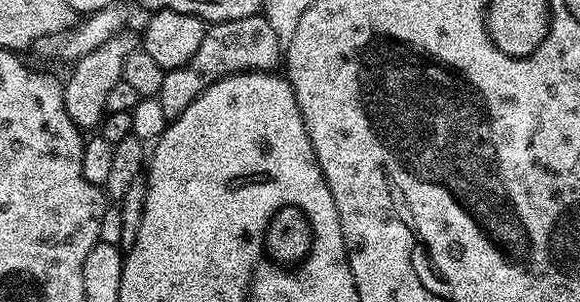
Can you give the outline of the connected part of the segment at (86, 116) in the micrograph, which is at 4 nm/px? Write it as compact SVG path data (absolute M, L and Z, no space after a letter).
M128 28L121 30L120 33L110 36L106 44L94 48L94 52L75 59L73 66L76 67L69 72L68 79L66 77L63 79L66 112L70 112L70 120L74 120L74 124L82 132L95 131L104 121L106 95L110 88L114 88L114 84L122 81L122 64L126 64L126 56L130 56L130 52L138 49L137 35L135 38L130 30Z

